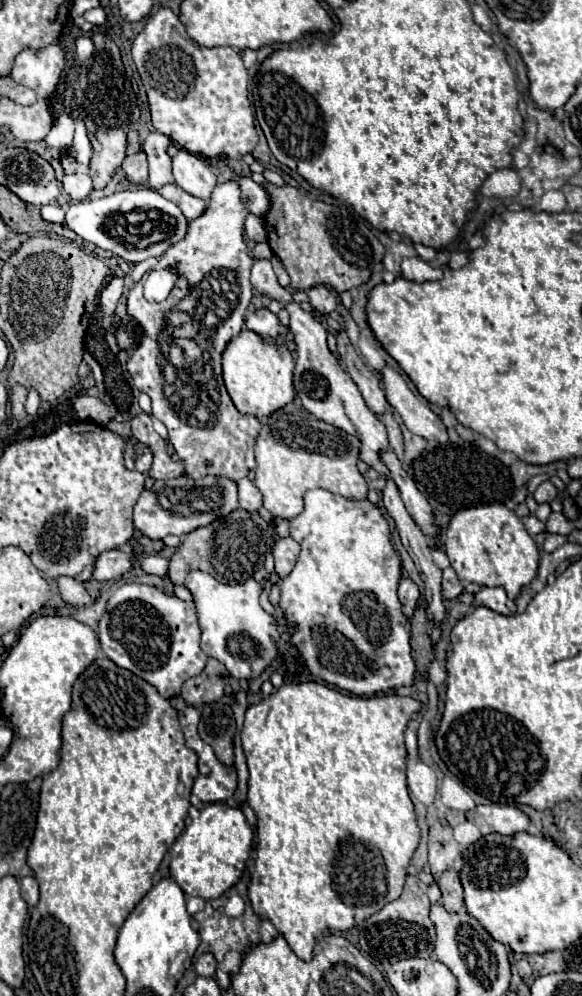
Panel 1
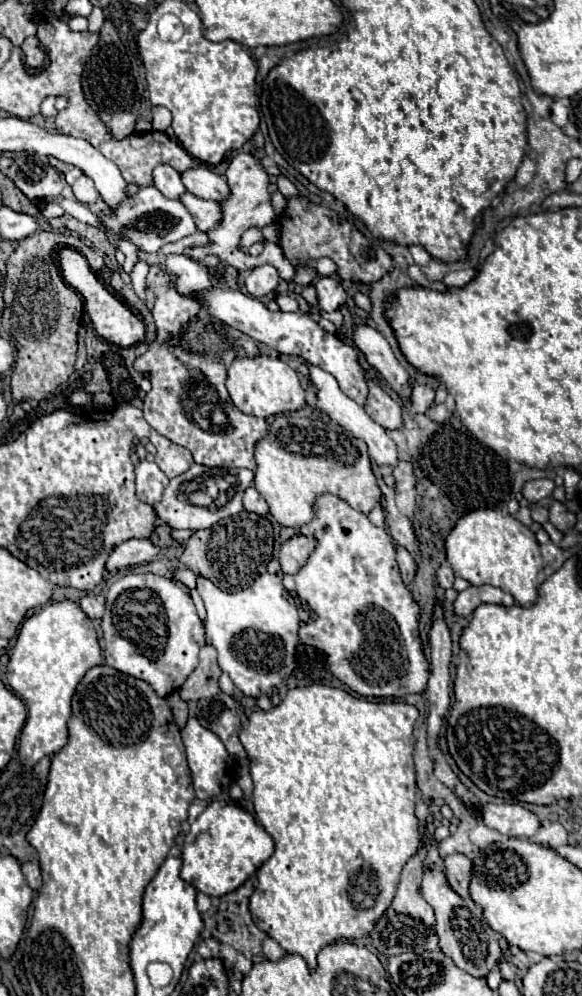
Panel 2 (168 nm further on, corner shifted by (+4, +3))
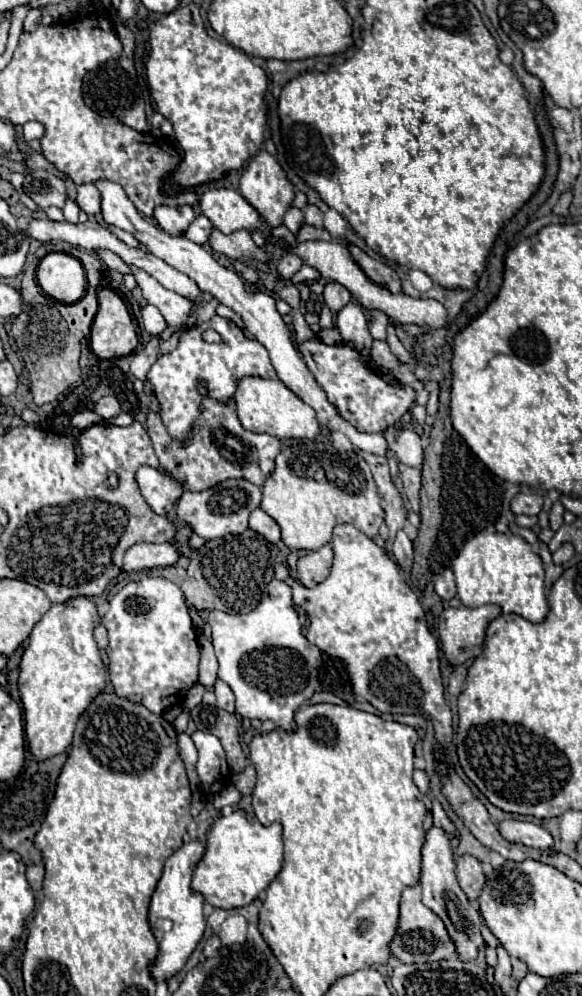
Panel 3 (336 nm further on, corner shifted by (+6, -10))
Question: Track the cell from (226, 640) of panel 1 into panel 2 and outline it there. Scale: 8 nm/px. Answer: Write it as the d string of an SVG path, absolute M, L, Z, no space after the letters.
M266 573L266 575L258 577L252 587L248 587L246 591L238 591L238 593L224 593L212 581L198 577L196 589L198 589L200 597L204 599L204 605L208 611L206 625L204 625L206 627L206 643L218 651L220 669L232 677L234 685L246 697L254 697L254 699L258 699L260 695L272 697L272 693L276 689L280 689L294 675L296 647L300 643L300 639L298 639L298 627L300 627L298 611L296 611L296 605L286 597L282 577Z

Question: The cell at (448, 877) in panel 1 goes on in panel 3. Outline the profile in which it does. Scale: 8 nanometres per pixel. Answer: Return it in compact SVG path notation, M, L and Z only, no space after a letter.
M460 856L456 860L456 876L458 876L460 888L466 892L470 904L476 908L478 894L484 886L484 880L486 880L480 860L476 860L474 856Z

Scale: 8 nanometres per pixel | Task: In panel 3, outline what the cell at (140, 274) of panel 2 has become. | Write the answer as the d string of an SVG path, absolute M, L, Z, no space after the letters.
M146 304L146 306L142 306L142 308L140 308L140 312L142 312L144 326L146 326L146 330L148 330L150 334L158 336L158 334L166 328L166 322L164 322L164 318L162 318L162 314L158 312L158 308L156 308L156 306Z

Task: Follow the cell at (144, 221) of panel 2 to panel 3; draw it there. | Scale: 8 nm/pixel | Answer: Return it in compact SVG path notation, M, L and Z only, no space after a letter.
M200 214L200 216L196 216L196 218L192 220L192 224L190 224L180 236L188 238L188 240L192 240L192 242L196 242L196 244L204 244L206 238L208 238L208 234L210 234L210 230L212 230L210 220Z

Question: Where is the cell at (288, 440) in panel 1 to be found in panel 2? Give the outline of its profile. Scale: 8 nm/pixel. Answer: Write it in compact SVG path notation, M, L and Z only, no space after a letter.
M306 405L298 413L282 413L282 415L268 417L268 427L270 427L268 437L256 445L258 469L256 469L256 477L254 477L254 487L270 505L270 515L282 527L300 529L300 525L312 521L314 503L324 493L332 493L332 495L344 499L346 503L350 503L350 507L354 507L356 511L360 511L364 515L368 515L376 505L380 505L382 491L380 491L376 475L372 471L372 463L370 463L364 441L360 441L358 437L354 437L352 433L348 433L346 429L336 425L336 421L332 421L326 413L322 413L320 409L316 409L312 405Z

